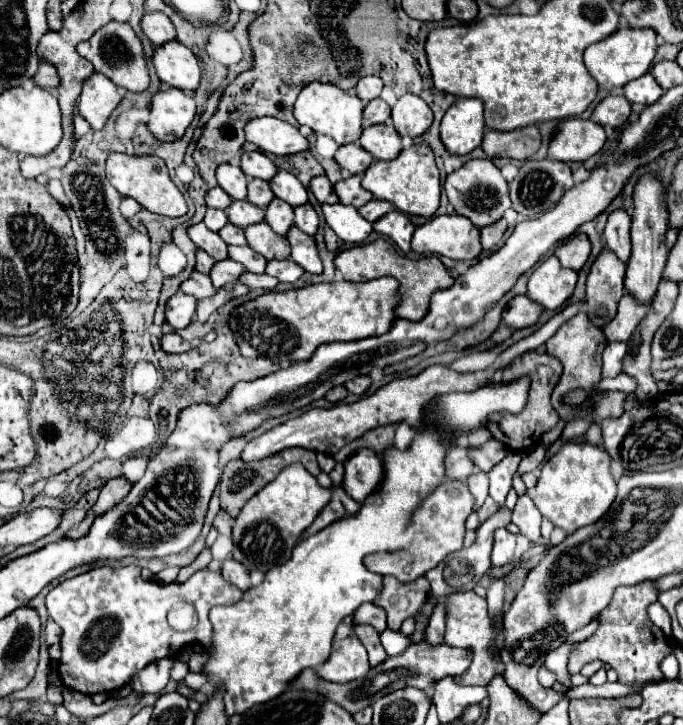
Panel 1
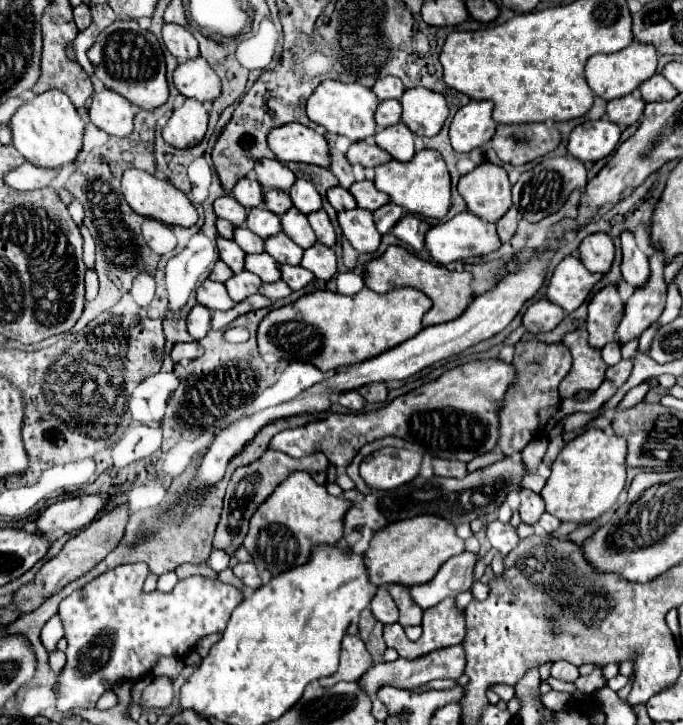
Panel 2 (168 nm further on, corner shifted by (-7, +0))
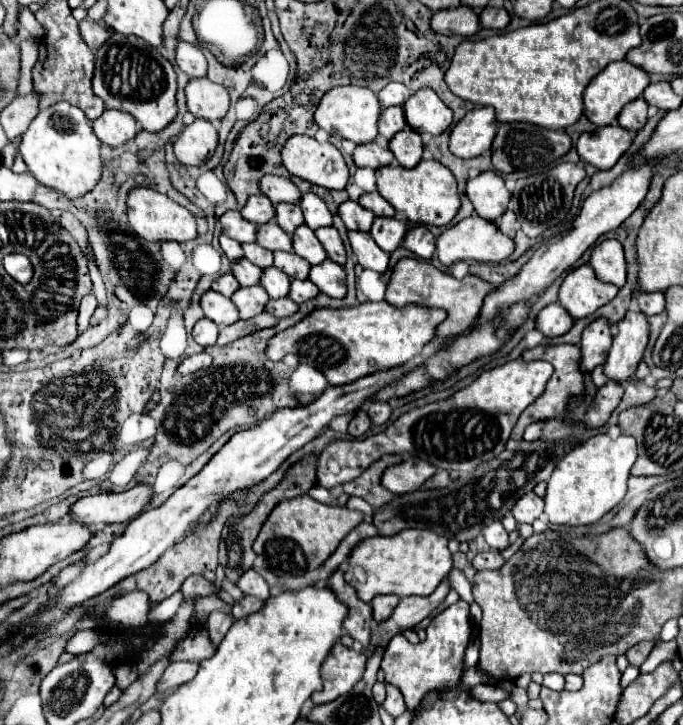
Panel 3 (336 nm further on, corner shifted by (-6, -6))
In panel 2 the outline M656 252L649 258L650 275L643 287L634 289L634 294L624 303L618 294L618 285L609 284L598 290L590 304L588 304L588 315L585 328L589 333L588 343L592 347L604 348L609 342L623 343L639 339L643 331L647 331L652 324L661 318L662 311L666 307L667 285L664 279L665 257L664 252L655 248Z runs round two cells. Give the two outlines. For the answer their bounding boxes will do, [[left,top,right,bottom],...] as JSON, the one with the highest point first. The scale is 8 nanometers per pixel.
[[617,252,667,343],[585,284,625,349]]

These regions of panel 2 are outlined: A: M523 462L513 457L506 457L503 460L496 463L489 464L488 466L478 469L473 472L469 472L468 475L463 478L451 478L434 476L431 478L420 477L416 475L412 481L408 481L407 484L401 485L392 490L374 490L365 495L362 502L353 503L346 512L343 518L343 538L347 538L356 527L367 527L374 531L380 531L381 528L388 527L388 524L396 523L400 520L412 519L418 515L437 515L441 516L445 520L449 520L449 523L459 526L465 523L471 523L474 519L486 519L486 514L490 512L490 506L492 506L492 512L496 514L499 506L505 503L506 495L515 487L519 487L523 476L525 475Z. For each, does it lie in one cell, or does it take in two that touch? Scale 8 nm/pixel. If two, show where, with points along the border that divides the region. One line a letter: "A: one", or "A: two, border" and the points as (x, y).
A: one

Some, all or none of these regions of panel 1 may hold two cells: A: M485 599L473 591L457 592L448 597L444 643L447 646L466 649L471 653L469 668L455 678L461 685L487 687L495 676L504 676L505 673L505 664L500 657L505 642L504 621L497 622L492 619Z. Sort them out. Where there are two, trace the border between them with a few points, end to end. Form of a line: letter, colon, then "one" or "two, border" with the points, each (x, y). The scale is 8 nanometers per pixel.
A: one

